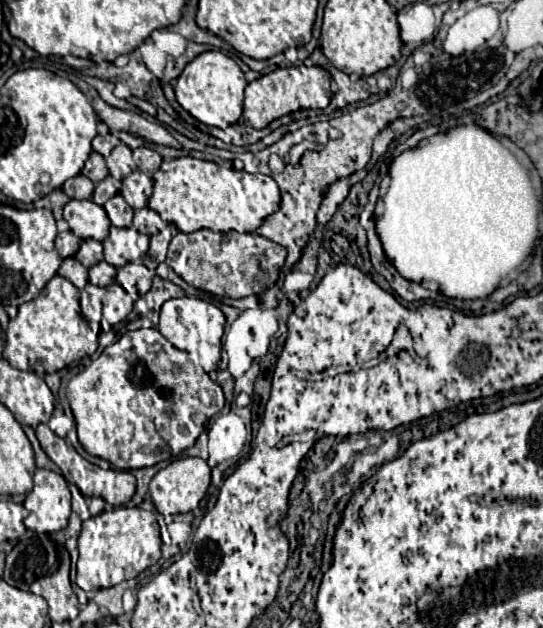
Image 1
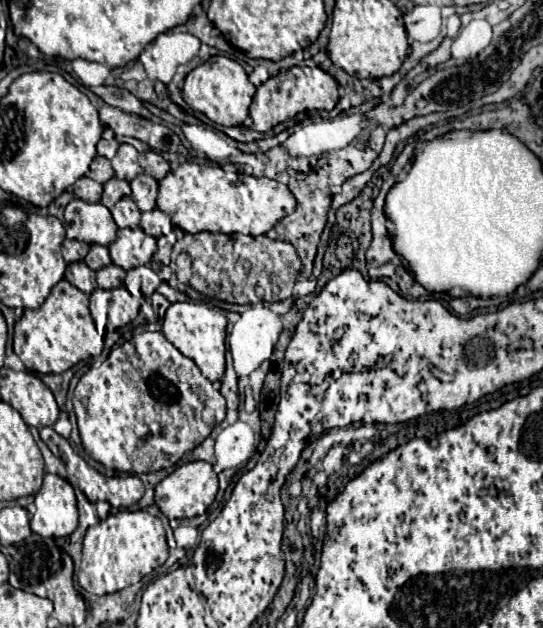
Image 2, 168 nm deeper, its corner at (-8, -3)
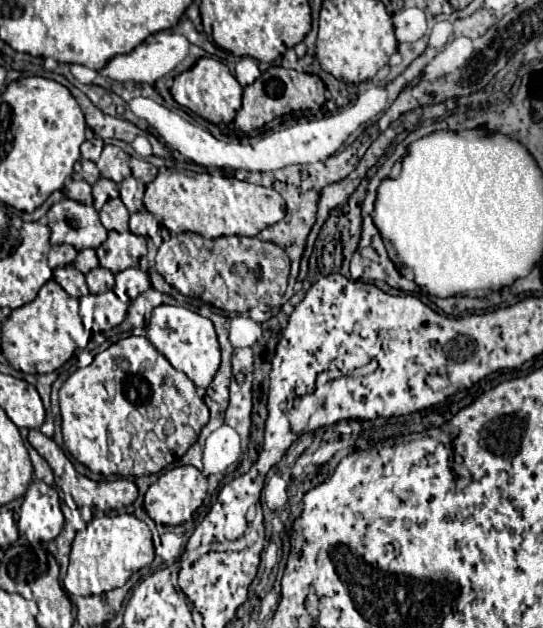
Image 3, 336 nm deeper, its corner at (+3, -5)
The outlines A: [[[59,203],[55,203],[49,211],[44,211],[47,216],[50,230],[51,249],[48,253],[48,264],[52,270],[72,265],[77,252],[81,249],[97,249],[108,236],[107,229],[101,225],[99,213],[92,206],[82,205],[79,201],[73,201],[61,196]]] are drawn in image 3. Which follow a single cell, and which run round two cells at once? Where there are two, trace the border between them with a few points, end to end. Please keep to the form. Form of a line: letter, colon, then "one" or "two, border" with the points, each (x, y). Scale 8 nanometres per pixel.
A: two, border (52, 246), (67, 243), (78, 251)

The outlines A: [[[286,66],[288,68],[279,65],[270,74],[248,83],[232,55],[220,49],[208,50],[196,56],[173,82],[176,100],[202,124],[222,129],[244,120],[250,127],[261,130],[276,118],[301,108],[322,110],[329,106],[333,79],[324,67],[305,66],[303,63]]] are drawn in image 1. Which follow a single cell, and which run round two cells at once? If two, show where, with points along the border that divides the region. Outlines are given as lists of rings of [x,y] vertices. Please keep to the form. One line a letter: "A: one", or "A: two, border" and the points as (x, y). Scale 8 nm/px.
A: two, border (248, 83), (243, 88), (242, 119)

